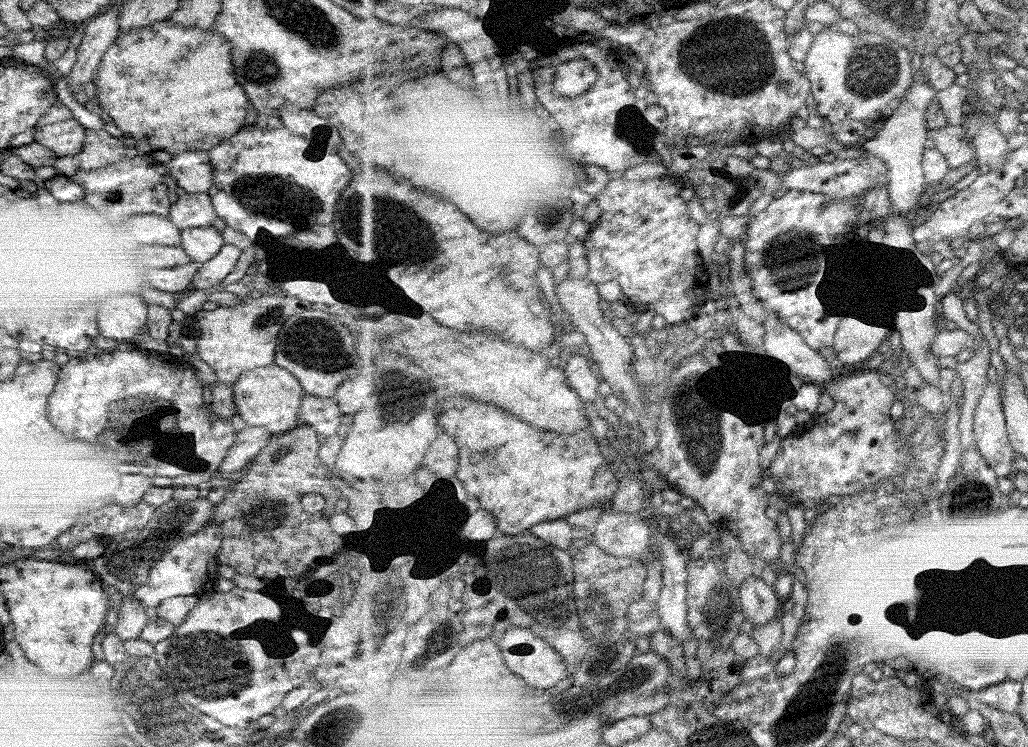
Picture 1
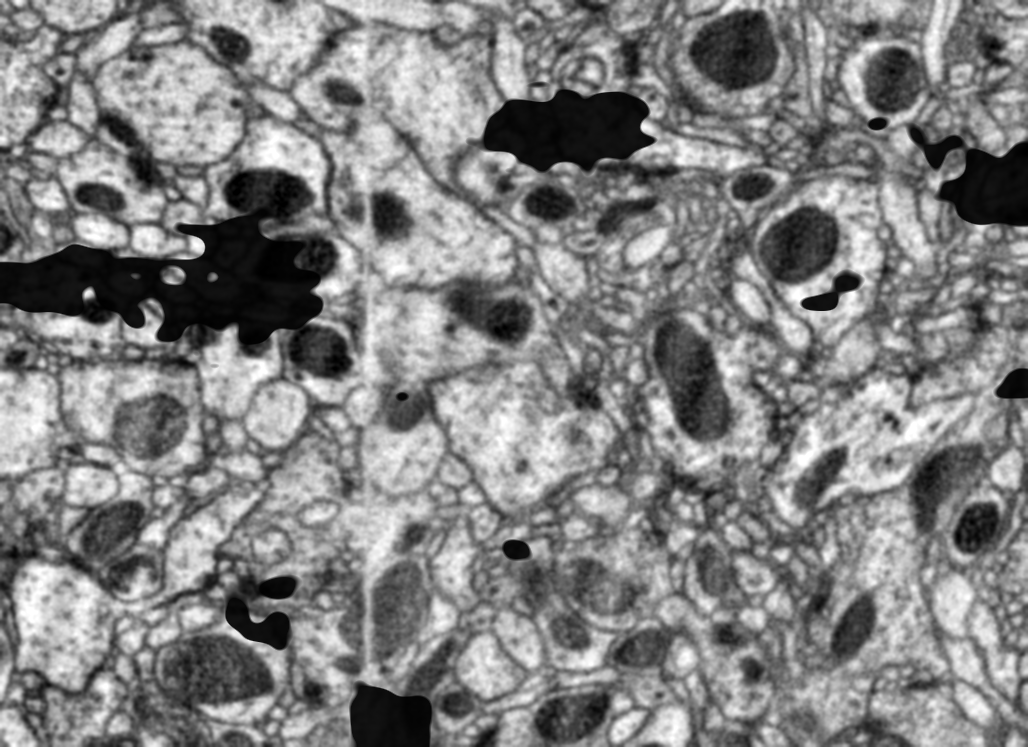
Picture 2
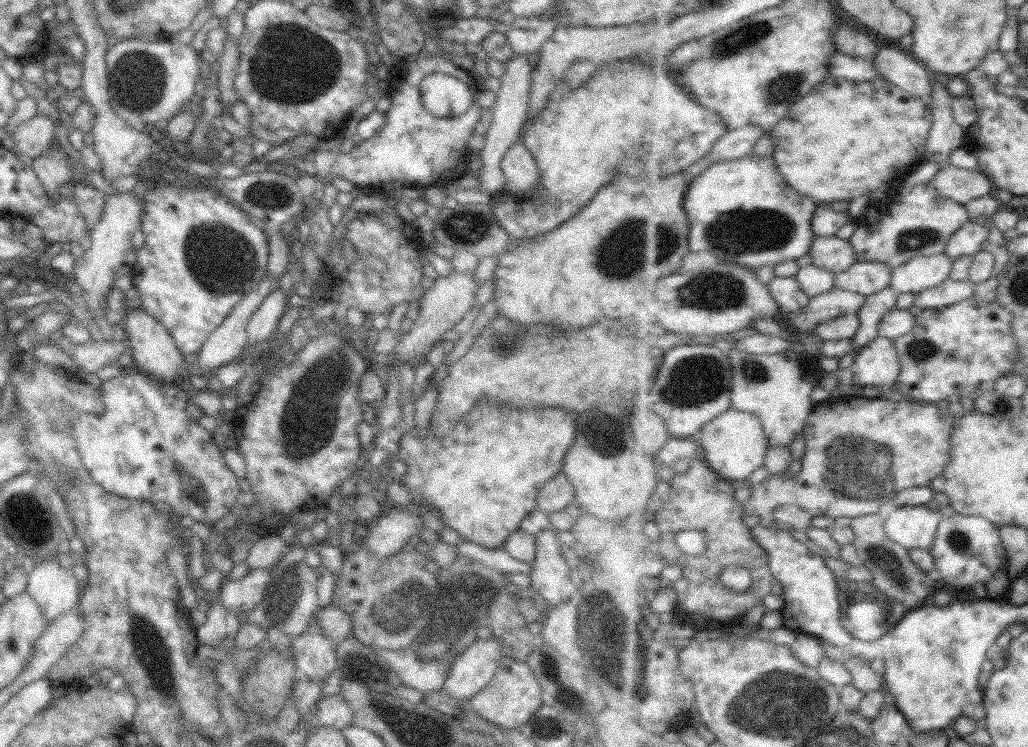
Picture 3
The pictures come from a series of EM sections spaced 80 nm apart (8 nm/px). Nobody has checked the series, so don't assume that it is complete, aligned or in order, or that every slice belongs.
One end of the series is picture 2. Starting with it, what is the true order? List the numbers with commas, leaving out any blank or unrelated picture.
2, 3, 1

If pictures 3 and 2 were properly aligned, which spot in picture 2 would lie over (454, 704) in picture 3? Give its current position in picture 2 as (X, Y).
(540, 683)

